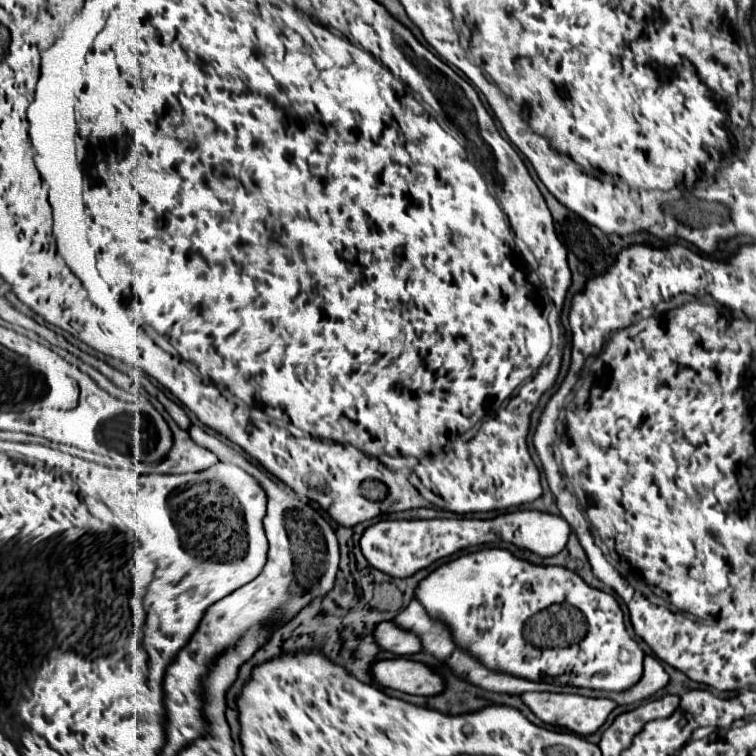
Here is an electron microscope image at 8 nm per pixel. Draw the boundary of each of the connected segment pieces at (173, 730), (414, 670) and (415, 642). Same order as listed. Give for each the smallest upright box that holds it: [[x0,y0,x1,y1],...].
[[163,469,339,739],[371,659,445,695],[375,621,423,655]]

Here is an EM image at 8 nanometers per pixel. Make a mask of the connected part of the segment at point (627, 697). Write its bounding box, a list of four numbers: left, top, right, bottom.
[607,655,669,705]

